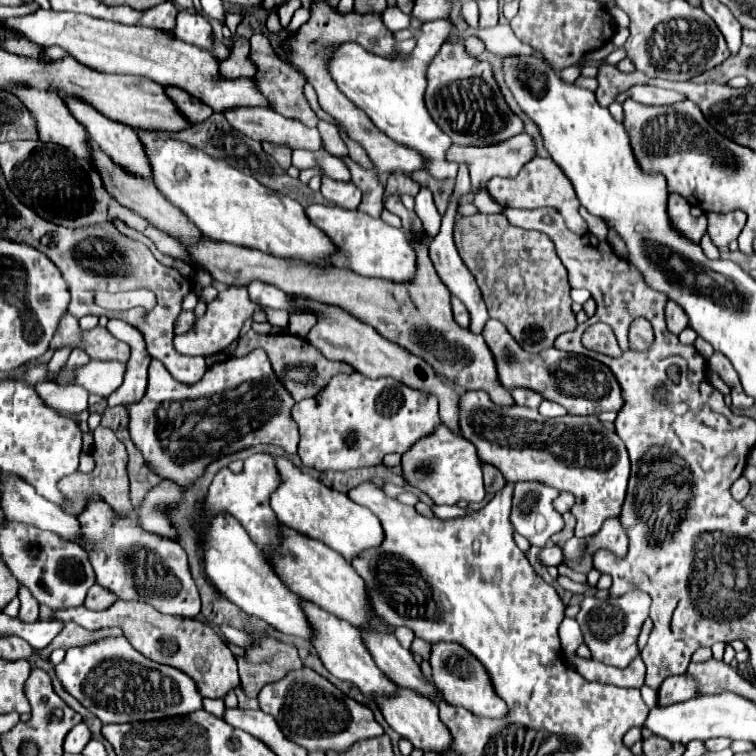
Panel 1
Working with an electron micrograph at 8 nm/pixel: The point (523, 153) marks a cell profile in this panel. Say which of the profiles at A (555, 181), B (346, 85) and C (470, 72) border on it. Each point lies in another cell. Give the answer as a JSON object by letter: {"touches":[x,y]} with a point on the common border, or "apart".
{"A":{"touches":[512,176]},"B":{"touches":[451,159]},"C":{"touches":[487,145]}}

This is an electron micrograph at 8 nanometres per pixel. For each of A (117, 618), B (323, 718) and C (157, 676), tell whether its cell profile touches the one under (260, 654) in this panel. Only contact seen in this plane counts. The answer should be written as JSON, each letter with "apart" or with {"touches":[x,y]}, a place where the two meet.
{"A":{"touches":[238,670]},"B":{"touches":[279,680]},"C":"apart"}

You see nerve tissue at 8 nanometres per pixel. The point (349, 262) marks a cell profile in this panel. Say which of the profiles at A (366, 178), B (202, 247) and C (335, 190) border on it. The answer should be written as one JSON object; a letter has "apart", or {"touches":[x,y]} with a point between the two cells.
{"A":{"touches":[367,213]},"B":{"touches":[386,278]},"C":{"touches":[341,206]}}

